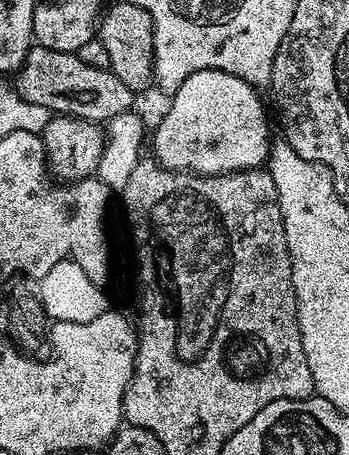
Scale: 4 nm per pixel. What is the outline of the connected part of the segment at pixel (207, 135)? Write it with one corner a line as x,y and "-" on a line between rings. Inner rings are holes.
219,69
200,70
188,76
169,98
170,106
154,129
153,156
158,164
203,177
265,166
270,125
258,93
244,79

